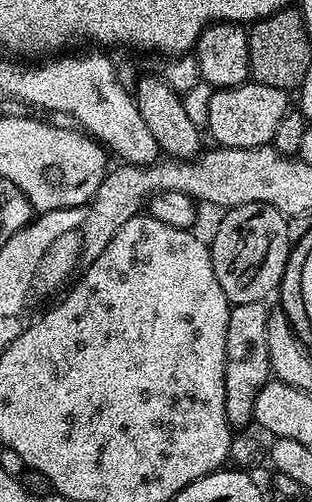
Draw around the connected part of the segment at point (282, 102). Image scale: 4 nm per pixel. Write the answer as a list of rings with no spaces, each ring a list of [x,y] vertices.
[[[255,81],[244,83],[240,87],[221,87],[213,90],[208,106],[207,134],[210,133],[222,147],[266,147],[269,146],[278,129],[282,125],[282,117],[290,110],[289,92],[282,89],[274,89],[270,85],[262,85]]]

